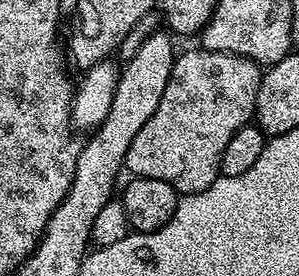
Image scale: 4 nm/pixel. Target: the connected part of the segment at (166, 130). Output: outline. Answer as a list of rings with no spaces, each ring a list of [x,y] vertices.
[[[203,47],[181,52],[158,108],[134,135],[123,168],[129,169],[132,177],[162,179],[180,195],[206,191],[221,176],[222,151],[226,151],[234,131],[255,118],[261,76],[261,66],[255,61],[233,53]]]

